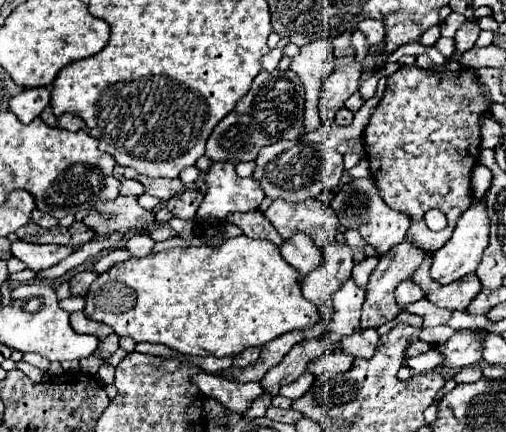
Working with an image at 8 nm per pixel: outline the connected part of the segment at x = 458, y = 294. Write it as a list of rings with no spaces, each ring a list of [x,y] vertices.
[[[475,273],[451,283],[451,285],[439,285],[435,283],[435,287],[431,291],[425,291],[427,299],[431,303],[435,303],[437,307],[447,307],[451,311],[463,311],[469,301],[481,291],[481,283],[479,277]]]

